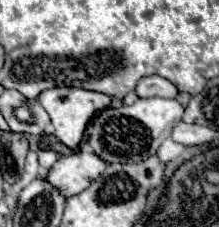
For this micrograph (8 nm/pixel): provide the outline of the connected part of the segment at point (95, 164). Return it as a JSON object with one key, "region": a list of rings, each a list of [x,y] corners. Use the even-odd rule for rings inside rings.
{"region":[[[75,151],[67,157],[59,157],[47,171],[45,181],[51,183],[63,197],[73,197],[87,189],[97,175],[105,171],[107,163],[91,151]]]}

